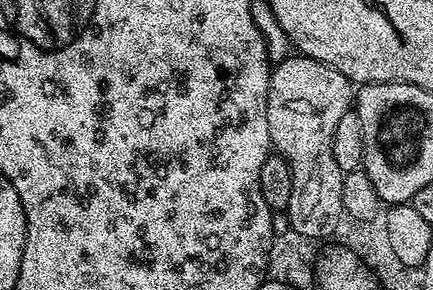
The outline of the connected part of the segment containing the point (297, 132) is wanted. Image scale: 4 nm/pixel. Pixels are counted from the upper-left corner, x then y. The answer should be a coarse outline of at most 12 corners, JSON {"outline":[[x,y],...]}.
{"outline":[[272,67],[268,137],[295,174],[288,227],[331,231],[344,172],[334,129],[354,103],[338,69]]}

